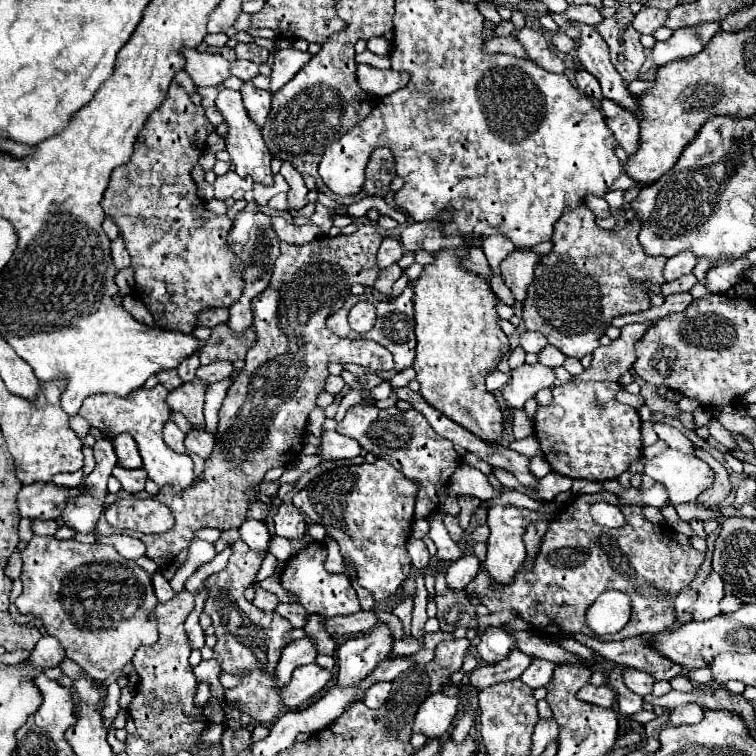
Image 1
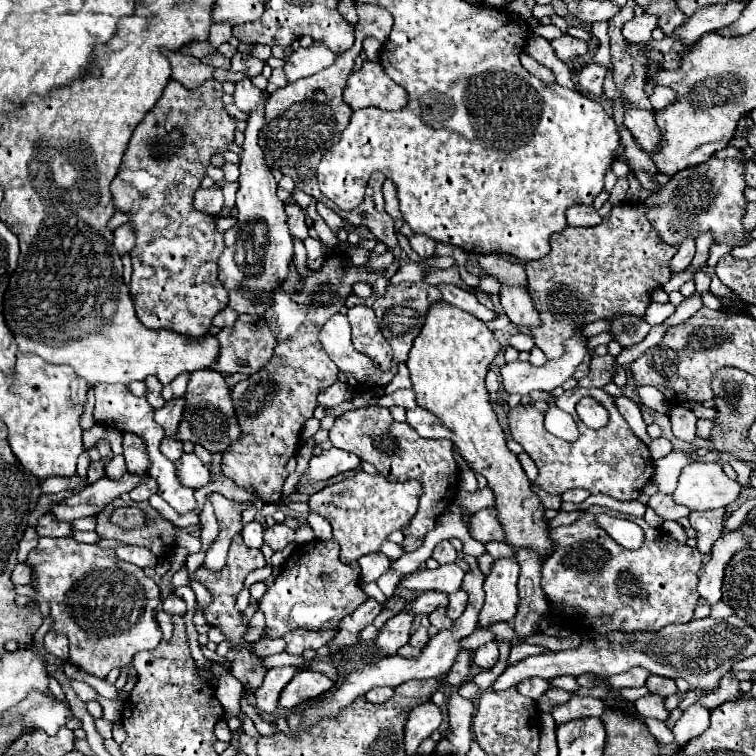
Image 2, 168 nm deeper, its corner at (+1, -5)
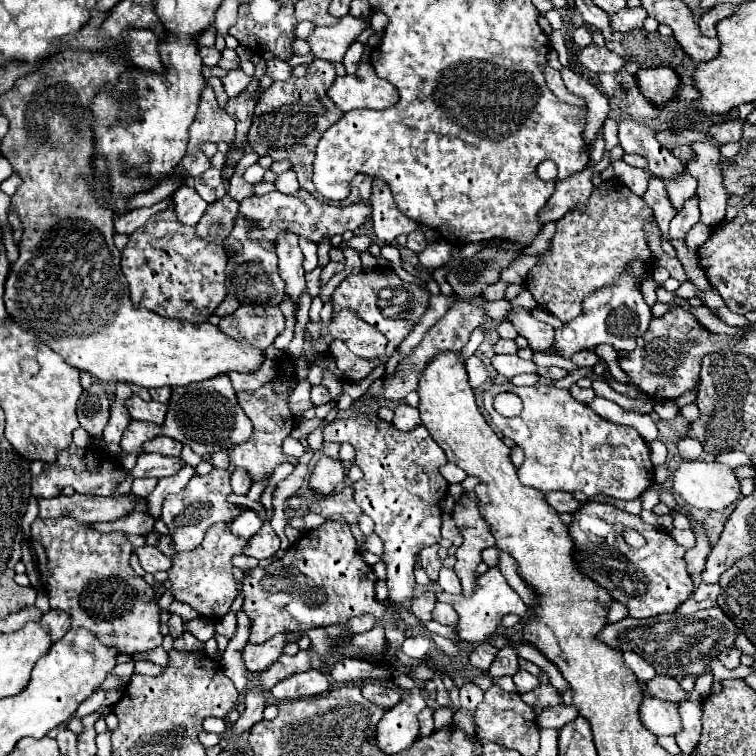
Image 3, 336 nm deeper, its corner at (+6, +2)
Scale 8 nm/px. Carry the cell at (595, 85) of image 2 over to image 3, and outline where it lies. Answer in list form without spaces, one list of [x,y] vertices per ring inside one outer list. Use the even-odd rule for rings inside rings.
[[[599,46],[583,48],[581,54],[579,54],[579,60],[593,74],[599,74],[599,72],[619,72],[619,70],[623,70],[627,66],[625,58],[617,56],[609,48],[599,48]]]

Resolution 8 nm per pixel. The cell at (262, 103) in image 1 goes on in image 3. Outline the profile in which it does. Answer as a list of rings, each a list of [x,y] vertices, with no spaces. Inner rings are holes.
[[[237,68],[237,70],[229,70],[227,76],[221,78],[221,82],[223,82],[229,98],[233,98],[233,96],[239,96],[245,90],[245,86],[251,82],[251,78],[241,68]]]

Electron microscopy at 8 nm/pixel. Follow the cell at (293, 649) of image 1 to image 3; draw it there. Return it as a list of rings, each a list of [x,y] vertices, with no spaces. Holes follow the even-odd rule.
[[[249,688],[245,694],[245,712],[231,726],[231,734],[241,736],[243,732],[251,730],[253,724],[261,722],[263,720],[263,708],[265,708],[265,694],[257,688]]]

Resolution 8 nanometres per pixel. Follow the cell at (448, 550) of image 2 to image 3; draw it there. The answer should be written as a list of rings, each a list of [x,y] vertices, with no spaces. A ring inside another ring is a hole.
[[[433,544],[433,546],[427,546],[427,548],[423,548],[419,552],[419,564],[427,572],[427,576],[429,576],[431,582],[437,580],[437,572],[443,566],[441,560],[439,560],[439,556],[437,556],[437,550],[439,550],[439,544]]]

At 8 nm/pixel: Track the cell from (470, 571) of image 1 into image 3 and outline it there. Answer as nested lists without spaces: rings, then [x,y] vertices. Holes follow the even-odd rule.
[[[437,602],[433,612],[431,612],[431,620],[439,622],[439,624],[445,624],[445,626],[453,626],[457,622],[457,612],[453,608],[449,608],[449,604]]]

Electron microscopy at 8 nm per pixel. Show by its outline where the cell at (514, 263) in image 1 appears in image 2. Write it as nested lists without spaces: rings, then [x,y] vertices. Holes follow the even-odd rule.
[[[502,285],[500,301],[502,301],[502,307],[504,307],[508,319],[514,325],[532,327],[532,325],[540,323],[538,311],[534,309],[526,287],[522,287],[522,285]]]

